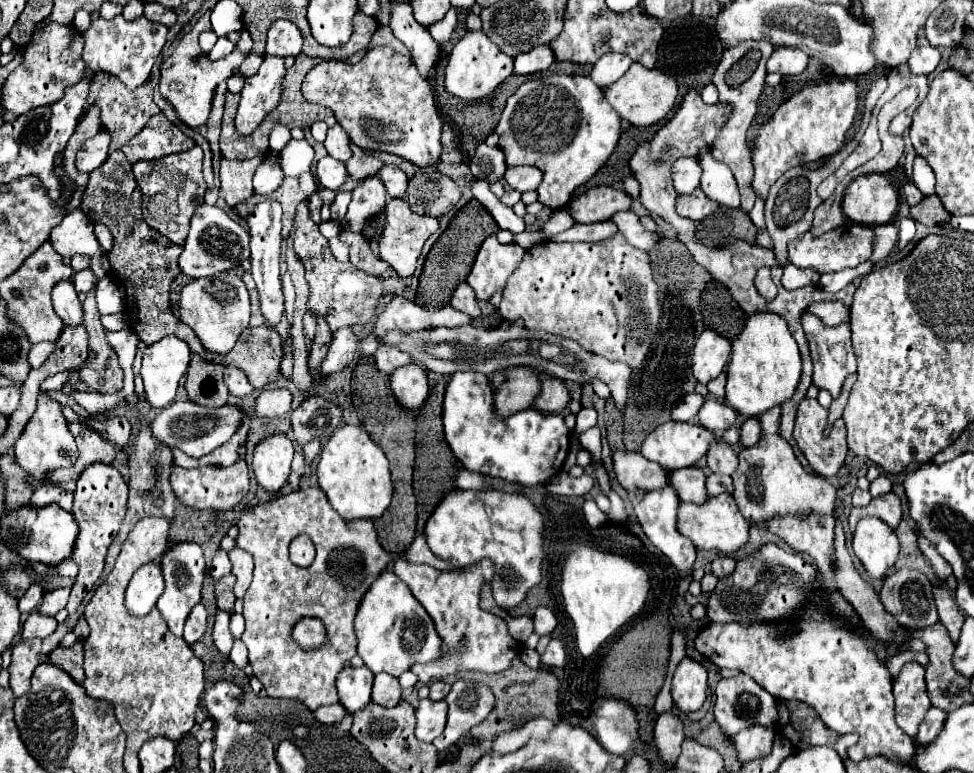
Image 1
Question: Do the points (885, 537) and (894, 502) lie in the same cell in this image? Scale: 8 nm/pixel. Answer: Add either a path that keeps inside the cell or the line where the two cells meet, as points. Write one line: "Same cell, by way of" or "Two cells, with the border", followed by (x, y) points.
Two cells, with the border (853, 534), (857, 529), (858, 521), (866, 517), (880, 518), (883, 522), (886, 522), (886, 525), (889, 525), (892, 529), (894, 529)

